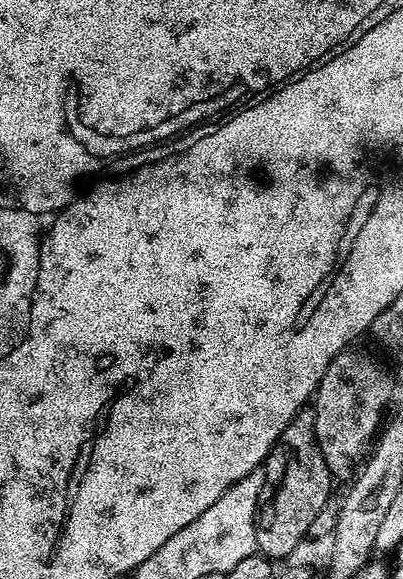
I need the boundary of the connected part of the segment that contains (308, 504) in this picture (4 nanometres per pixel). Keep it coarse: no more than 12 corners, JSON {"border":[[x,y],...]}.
{"border":[[286,426],[265,461],[258,551],[282,561],[332,499],[313,441]]}

